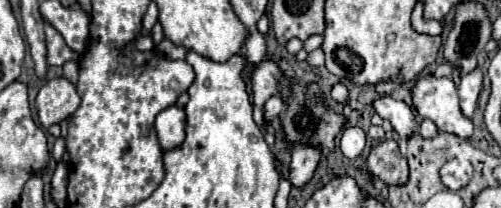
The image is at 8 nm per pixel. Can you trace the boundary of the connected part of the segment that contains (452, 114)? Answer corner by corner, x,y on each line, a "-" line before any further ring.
435,76
419,78
415,88
413,88
413,106
415,106
419,116
433,120
437,124
439,132
449,132
449,134
455,134
459,138
473,136
473,122
461,114
457,88
455,88
451,78
435,78

